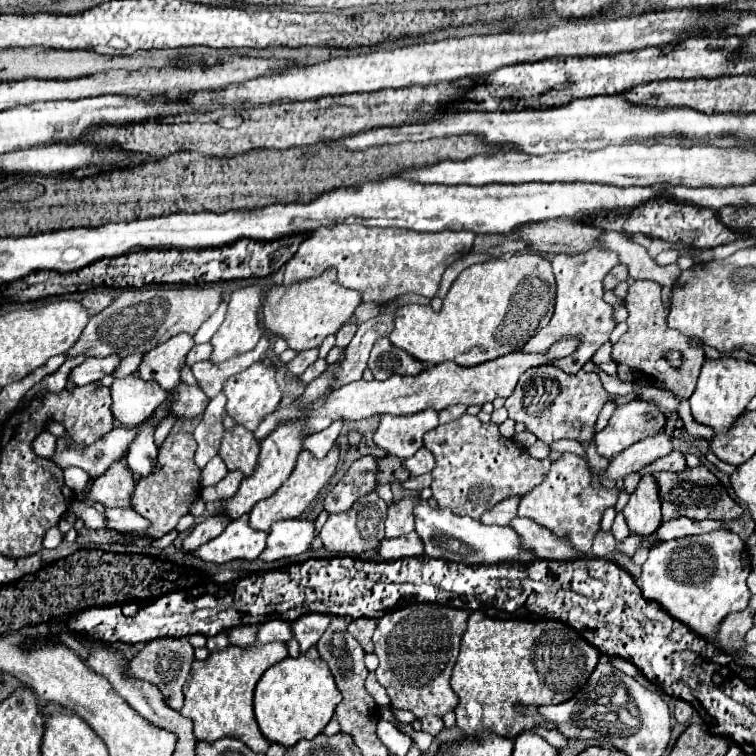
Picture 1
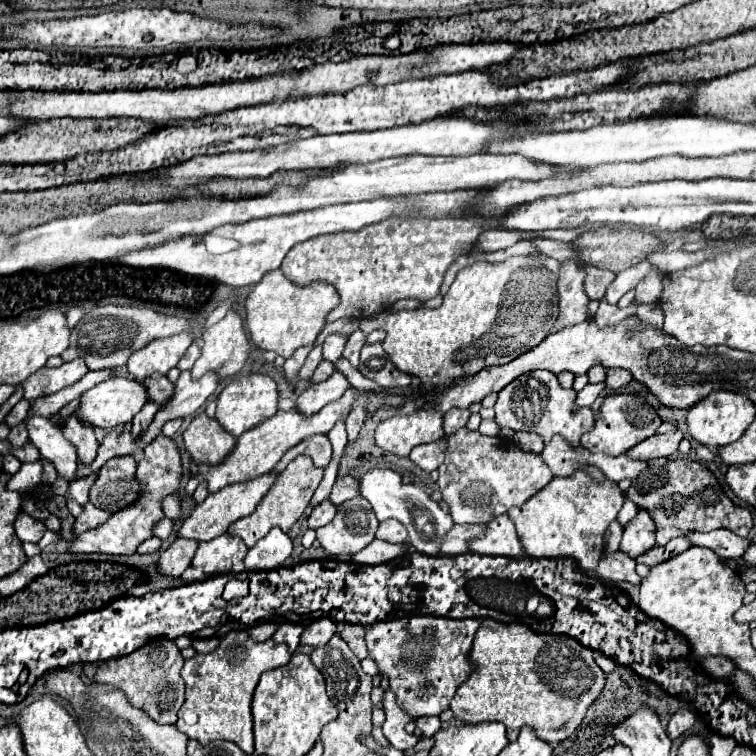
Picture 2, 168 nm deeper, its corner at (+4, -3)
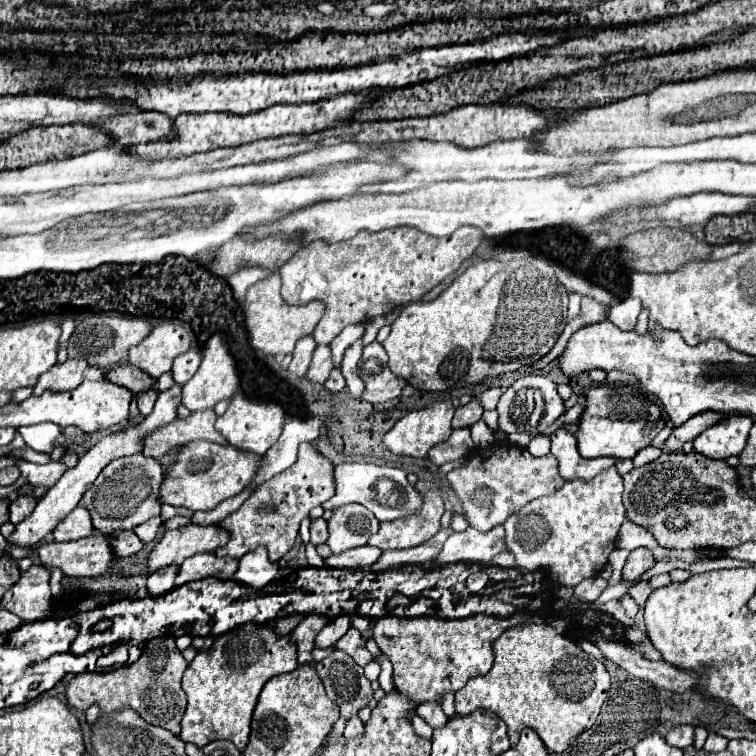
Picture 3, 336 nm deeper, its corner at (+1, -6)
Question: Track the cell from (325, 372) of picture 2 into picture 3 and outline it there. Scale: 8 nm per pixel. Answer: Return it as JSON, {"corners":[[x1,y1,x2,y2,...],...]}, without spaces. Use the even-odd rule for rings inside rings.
{"corners":[[335,368,335,370,331,372,331,376,329,376,327,382,325,382,325,388,331,390,331,392,341,392,341,390,345,388,345,378,343,378,341,370]]}

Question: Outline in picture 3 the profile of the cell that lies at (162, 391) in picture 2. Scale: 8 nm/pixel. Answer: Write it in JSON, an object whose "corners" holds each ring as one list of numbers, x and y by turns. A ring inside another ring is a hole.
{"corners":[[125,364,125,366,115,366,107,372,107,380,119,384,119,386,125,386,129,388,133,394,141,394,141,390,151,390,155,388,157,380,147,376,143,370,131,366,131,364]]}

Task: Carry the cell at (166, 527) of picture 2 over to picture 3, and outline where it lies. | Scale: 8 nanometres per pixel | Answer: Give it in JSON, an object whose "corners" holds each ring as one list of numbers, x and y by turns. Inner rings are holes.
{"corners":[[153,518,153,520,147,520,145,524,141,524,139,528,135,528,133,532,143,540,143,542,153,542,155,536,157,536,157,530,161,526,161,518]]}

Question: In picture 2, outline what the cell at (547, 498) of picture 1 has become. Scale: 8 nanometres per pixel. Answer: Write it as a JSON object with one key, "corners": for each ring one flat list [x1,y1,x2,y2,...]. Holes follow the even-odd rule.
{"corners":[[576,471,572,479,554,477,542,491,524,505,512,507,508,517,514,521,522,549,528,557,568,557,578,563,582,573,592,573,604,555,604,533,616,519,624,503,622,491,614,481,594,481,588,473]]}

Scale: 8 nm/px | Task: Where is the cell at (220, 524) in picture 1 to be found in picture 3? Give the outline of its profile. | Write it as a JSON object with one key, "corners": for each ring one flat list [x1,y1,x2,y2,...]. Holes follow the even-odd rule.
{"corners":[[165,566,163,570,153,572,147,578,147,588,151,596,161,596,167,594,169,590,173,590,175,586,175,574,179,572,179,566]]}

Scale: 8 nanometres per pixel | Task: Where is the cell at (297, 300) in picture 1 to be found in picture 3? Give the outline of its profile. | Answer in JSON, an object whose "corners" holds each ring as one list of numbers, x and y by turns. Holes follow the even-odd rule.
{"corners":[[279,272,269,274,263,282,257,282,251,286,245,294,245,326,251,336,251,344,255,350,261,350,263,354,293,354,295,344,299,338,313,334,319,318,323,316,323,302,313,300,303,306,291,306,281,296,281,278]]}

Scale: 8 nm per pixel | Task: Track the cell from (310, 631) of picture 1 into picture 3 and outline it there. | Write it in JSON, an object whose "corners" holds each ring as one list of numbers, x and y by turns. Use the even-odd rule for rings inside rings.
{"corners":[[343,614,343,616,337,616,333,622,329,622,315,638,315,646,317,648,331,648,335,646,335,642,349,630,349,622,351,622,351,616]]}

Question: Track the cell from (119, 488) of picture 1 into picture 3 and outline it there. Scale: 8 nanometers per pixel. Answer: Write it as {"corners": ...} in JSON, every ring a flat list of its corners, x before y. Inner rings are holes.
{"corners":[[143,454,125,456,105,466,105,470,97,476,95,484,83,494,79,504,83,504,91,512,93,526,99,532,109,534,119,530,133,530,135,526,161,514,161,502,159,502,161,482,163,482,163,470,155,458,147,458]]}

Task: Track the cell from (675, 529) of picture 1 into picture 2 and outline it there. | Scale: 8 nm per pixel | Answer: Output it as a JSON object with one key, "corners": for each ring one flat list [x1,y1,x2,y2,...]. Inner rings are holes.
{"corners":[[716,529,716,531,710,531,710,533,688,533,688,539,694,545,708,547,714,553,718,553,720,557,726,557,726,559,742,557,744,551,750,545,750,539,738,537,728,529]]}

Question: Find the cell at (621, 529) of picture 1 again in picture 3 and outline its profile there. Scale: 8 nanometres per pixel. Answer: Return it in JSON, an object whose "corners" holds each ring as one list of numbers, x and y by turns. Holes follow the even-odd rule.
{"corners":[[639,582,639,584,635,584,635,586,629,590,629,594,633,596,633,600,635,600,639,606,643,606,645,600,647,600,647,596,651,594,651,586,649,586,649,582]]}

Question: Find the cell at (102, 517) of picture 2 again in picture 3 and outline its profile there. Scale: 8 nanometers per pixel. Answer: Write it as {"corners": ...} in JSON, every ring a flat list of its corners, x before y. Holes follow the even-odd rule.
{"corners":[[77,506,63,522,57,524,57,528,53,530,53,538,55,538,55,542,67,542,67,540,85,538,91,532,93,532,91,516,87,514,87,510,83,506]]}

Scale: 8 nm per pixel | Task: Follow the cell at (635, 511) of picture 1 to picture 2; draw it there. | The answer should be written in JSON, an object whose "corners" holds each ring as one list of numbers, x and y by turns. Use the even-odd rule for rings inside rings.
{"corners":[[638,511,636,519,624,529,620,551,626,553,628,557,636,559,656,545,654,535,656,535,656,531,652,527,652,519,650,519,648,511]]}

